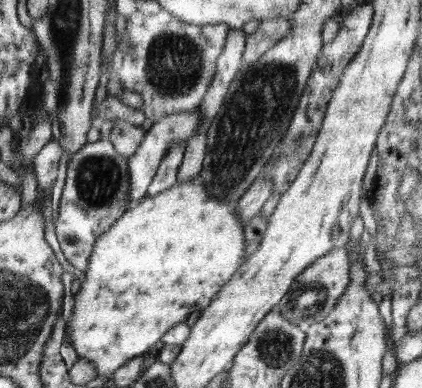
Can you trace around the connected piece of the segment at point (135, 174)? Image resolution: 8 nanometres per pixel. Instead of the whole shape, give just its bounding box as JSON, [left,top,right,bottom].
[127,110,202,204]

